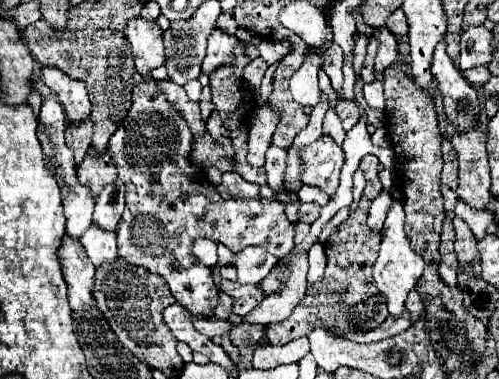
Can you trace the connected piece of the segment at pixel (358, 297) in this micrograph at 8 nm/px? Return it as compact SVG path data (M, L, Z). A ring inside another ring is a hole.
M365 155L359 167L365 171L365 177L367 177L367 187L363 191L359 207L343 221L343 225L337 227L335 233L329 235L325 243L327 267L325 267L323 279L313 283L305 299L295 307L295 311L285 321L269 325L267 335L273 345L287 345L293 339L309 335L315 327L327 329L335 335L343 335L347 331L371 331L371 329L377 329L389 315L385 297L375 287L373 275L371 275L380 249L381 233L365 225L369 205L381 191L381 183L375 169L375 155ZM323 317L331 317L335 325L323 325Z

